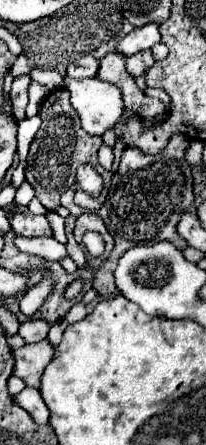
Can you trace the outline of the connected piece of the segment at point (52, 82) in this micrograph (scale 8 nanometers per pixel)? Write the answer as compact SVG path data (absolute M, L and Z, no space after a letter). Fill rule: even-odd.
M35 68L35 70L31 70L31 74L29 74L33 80L37 80L37 82L43 82L43 84L47 84L49 90L54 91L59 88L63 88L63 78L56 71L45 71L39 70L39 68Z

